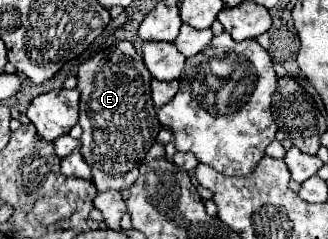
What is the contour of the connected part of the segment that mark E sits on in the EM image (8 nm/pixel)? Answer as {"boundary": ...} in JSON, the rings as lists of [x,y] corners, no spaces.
{"boundary":[[[130,41],[114,43],[84,61],[78,69],[78,91],[82,93],[80,125],[84,131],[80,151],[84,161],[92,167],[92,179],[98,191],[128,189],[136,181],[138,165],[144,161],[148,147],[160,131],[160,121],[150,97],[150,81],[152,75]]]}

